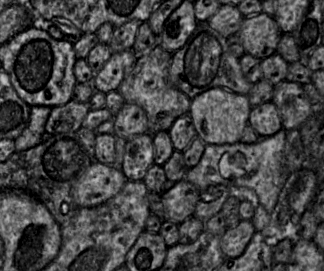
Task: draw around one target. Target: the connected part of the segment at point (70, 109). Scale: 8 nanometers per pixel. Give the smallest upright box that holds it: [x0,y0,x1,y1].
[45,100,89,135]

